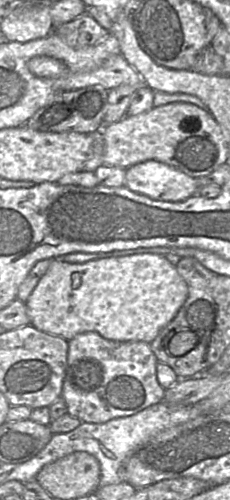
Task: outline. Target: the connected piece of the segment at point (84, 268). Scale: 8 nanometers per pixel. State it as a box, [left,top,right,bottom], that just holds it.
[25,254,188,343]

